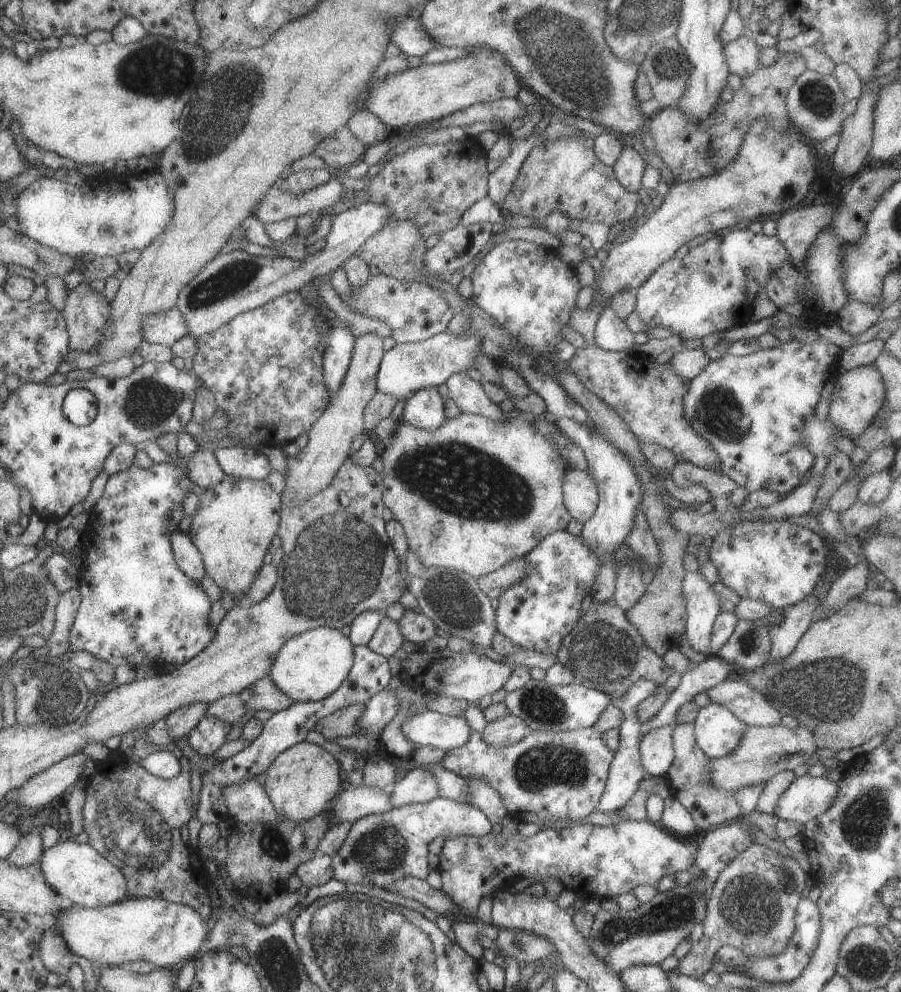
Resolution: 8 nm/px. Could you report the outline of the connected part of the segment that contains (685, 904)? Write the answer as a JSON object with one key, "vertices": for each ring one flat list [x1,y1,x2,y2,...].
{"vertices":[[674,886,658,892,651,900,641,903,636,909,624,911,599,909,593,915,591,932,586,938,589,950,618,975,632,966,658,965,671,955,675,946,689,937,695,924,705,918,706,900,701,892,691,886]]}

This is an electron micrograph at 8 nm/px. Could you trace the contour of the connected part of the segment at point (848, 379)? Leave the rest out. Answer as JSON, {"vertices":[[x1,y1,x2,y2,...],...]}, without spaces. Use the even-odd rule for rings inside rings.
{"vertices":[[873,365,861,366,840,373,829,399,828,416,831,424,837,428,838,432,841,432,843,437,853,441,873,422,877,412,885,404,883,378]]}

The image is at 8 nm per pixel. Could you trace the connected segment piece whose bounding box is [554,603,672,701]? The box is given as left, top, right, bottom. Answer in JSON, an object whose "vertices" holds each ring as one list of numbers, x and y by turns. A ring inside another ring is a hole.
{"vertices":[[591,603,587,612,581,611,581,616,571,632,563,636,561,646,554,655,557,663,573,672,575,683,607,694,610,701,623,698,626,690,637,680,648,680,658,686,672,673,665,666,662,657,657,656,645,644,637,628,617,605]]}

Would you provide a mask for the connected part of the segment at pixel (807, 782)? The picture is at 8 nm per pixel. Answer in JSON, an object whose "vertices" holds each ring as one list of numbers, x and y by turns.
{"vertices":[[802,775,787,786,773,810,776,821,806,823,825,812,835,800,837,785,826,777]]}

